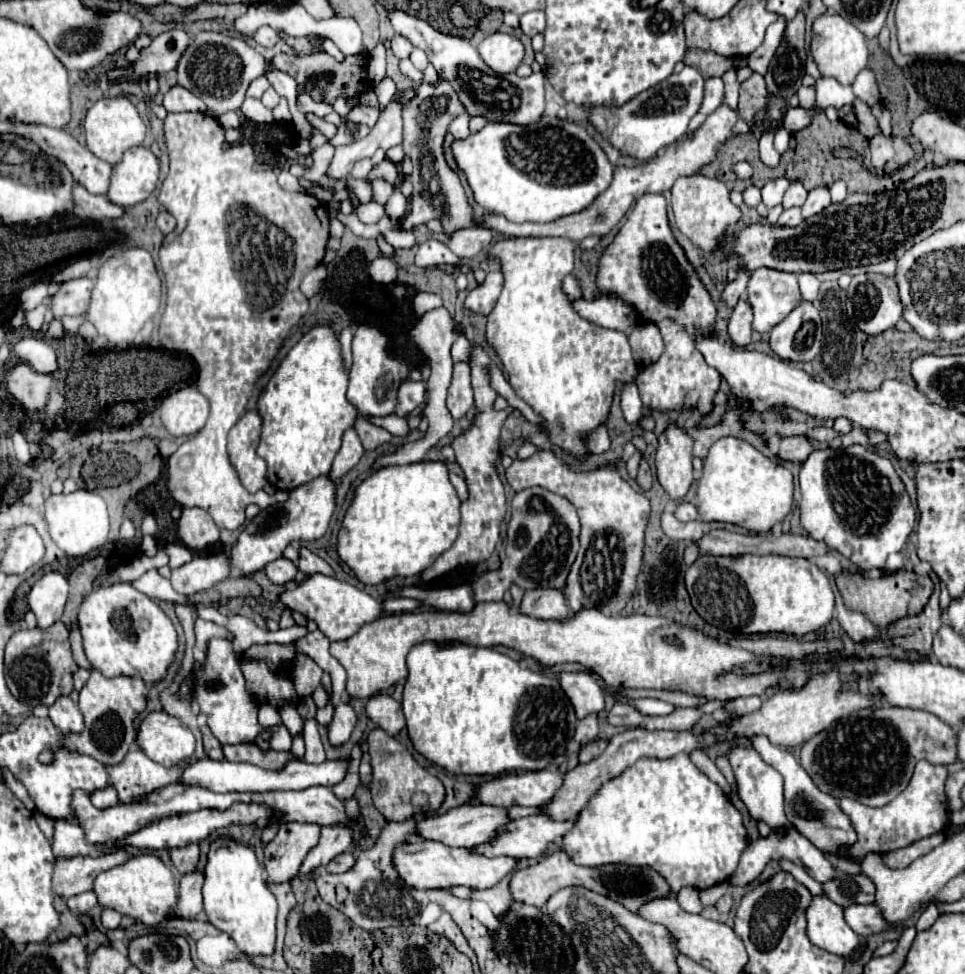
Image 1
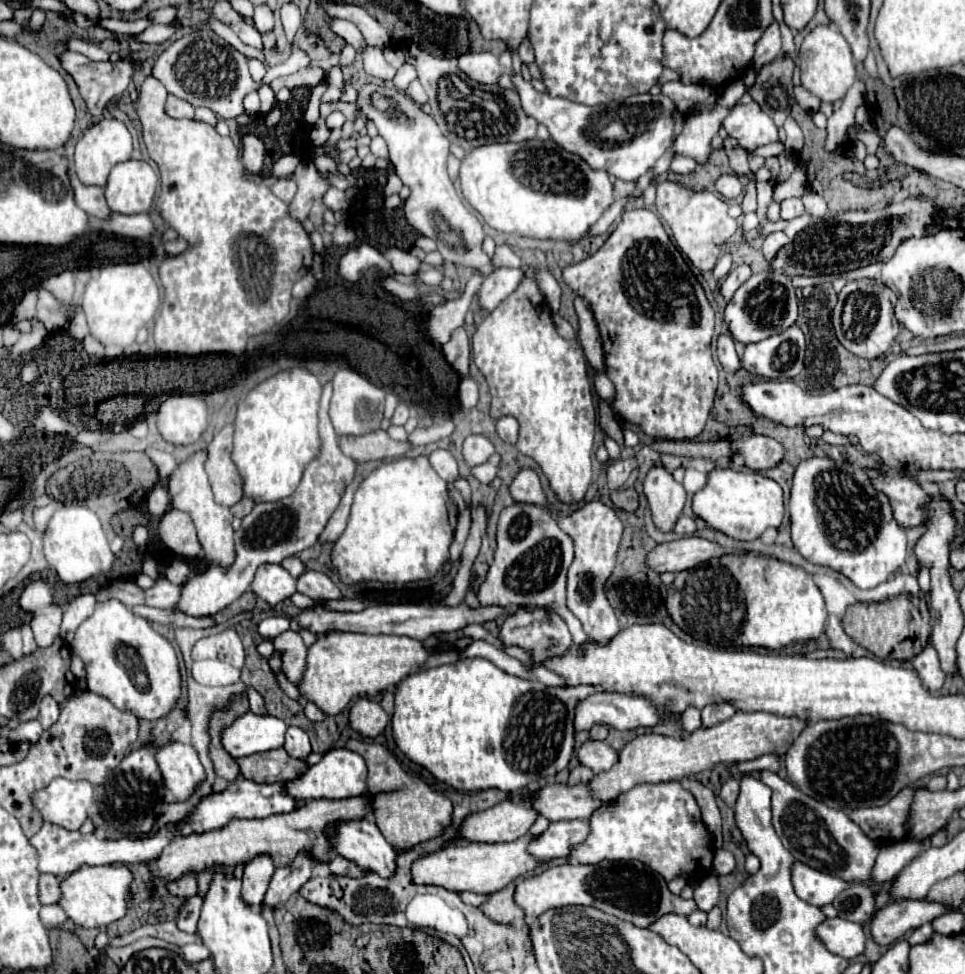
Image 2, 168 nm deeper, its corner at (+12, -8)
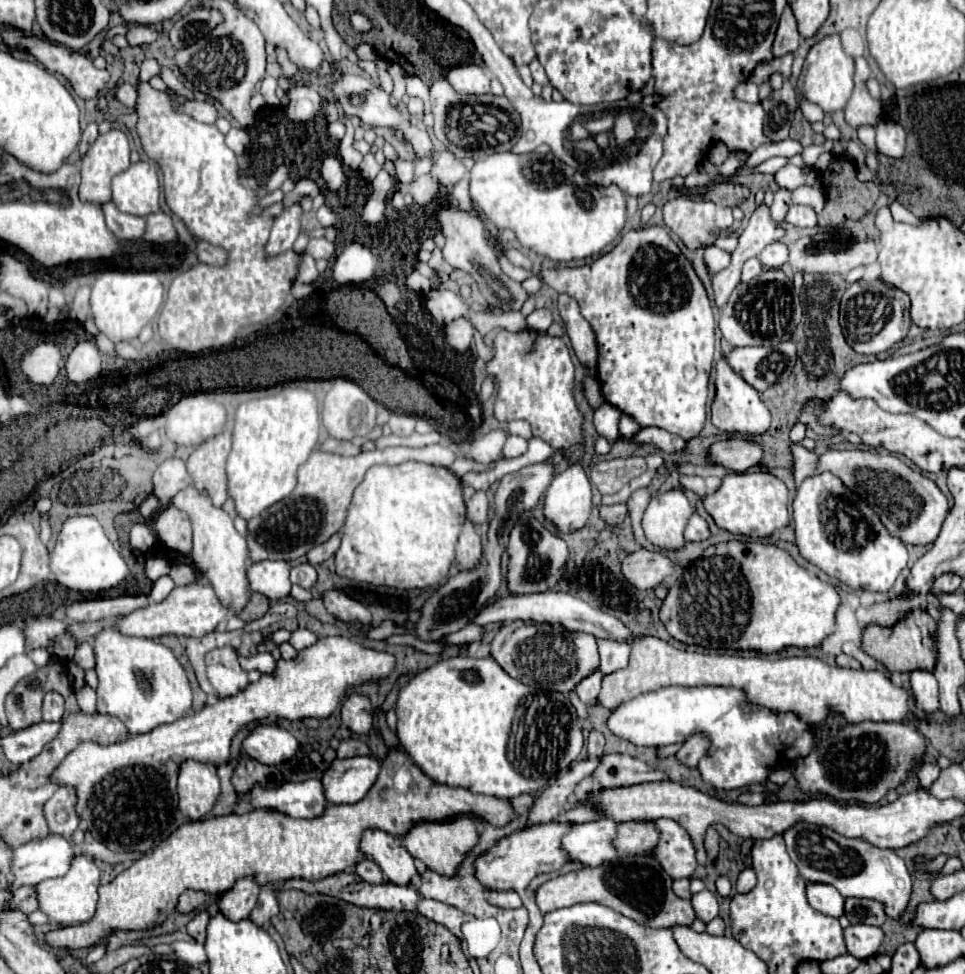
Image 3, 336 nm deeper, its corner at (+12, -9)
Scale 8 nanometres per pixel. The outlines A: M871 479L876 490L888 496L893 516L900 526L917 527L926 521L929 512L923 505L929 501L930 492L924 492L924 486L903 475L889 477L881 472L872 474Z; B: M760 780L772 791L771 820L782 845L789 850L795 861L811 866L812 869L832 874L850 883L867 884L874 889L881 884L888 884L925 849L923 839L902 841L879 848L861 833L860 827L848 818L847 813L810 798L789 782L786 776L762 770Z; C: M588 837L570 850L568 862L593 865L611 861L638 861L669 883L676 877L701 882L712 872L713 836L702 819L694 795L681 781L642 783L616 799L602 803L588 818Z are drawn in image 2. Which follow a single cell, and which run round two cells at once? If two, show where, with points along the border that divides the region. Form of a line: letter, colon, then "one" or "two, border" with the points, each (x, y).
A: one
B: two, border (879, 848), (873, 861), (873, 866), (869, 871), (869, 878), (876, 886)
C: one

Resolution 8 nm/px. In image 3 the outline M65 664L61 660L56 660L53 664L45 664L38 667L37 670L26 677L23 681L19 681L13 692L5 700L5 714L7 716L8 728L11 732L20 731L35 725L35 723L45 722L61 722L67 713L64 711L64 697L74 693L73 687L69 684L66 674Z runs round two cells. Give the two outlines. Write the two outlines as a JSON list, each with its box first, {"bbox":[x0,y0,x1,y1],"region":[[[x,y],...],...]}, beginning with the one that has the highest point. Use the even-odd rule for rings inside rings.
[{"bbox":[5,659,74,732],"region":[[[58,659],[53,664],[47,663],[38,667],[30,677],[15,685],[13,692],[9,693],[5,700],[5,714],[11,732],[26,729],[43,721],[41,707],[44,694],[49,691],[74,693],[65,671],[65,664]]]},{"bbox":[41,691,67,722],"region":[[[49,691],[44,694],[41,714],[45,722],[61,722],[67,713],[64,711],[64,693]]]}]

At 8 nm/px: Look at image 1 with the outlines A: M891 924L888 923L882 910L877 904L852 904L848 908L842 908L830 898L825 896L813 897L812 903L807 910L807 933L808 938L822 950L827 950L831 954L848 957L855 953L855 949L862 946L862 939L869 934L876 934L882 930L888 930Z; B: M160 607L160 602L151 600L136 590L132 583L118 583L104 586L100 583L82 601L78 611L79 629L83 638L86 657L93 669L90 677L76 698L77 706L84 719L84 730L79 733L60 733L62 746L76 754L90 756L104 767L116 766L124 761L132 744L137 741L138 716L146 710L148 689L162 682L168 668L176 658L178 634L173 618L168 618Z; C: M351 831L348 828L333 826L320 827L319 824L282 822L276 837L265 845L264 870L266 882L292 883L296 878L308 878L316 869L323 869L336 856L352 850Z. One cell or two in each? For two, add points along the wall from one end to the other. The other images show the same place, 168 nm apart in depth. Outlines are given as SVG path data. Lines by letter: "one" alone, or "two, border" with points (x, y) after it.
A: two, border (844, 909), (844, 921), (861, 939)
B: two, border (93, 669), (97, 669), (106, 677), (126, 675), (138, 678), (148, 687)
C: two, border (321, 827), (318, 841), (305, 854), (299, 864), (298, 877)

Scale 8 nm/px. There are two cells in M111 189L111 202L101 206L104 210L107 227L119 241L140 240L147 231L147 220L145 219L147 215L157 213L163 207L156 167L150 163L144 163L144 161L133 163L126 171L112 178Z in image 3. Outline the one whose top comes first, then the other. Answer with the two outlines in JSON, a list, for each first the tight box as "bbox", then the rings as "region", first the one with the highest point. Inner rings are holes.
[{"bbox":[111,161,163,218],"region":[[[144,161],[133,163],[111,182],[111,202],[119,211],[146,218],[163,207],[156,167]]]},{"bbox":[101,202,147,242],"region":[[[112,202],[104,203],[101,207],[104,210],[107,227],[119,241],[132,242],[143,238],[147,231],[147,220],[144,217],[119,211]]]}]

